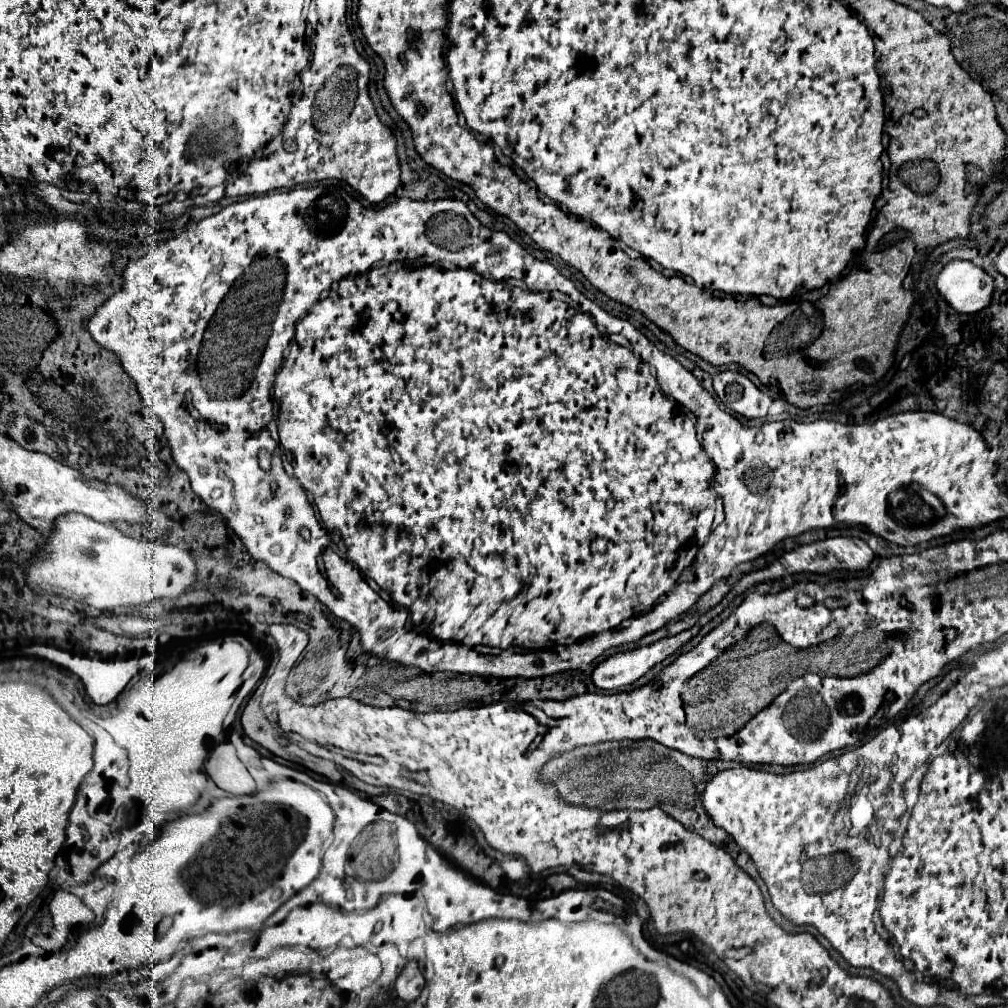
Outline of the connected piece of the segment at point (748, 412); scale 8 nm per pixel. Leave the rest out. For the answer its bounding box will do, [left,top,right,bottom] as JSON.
[712,371,772,417]

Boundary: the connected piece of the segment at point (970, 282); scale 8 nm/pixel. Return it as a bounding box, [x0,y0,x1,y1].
[936,259,994,313]

